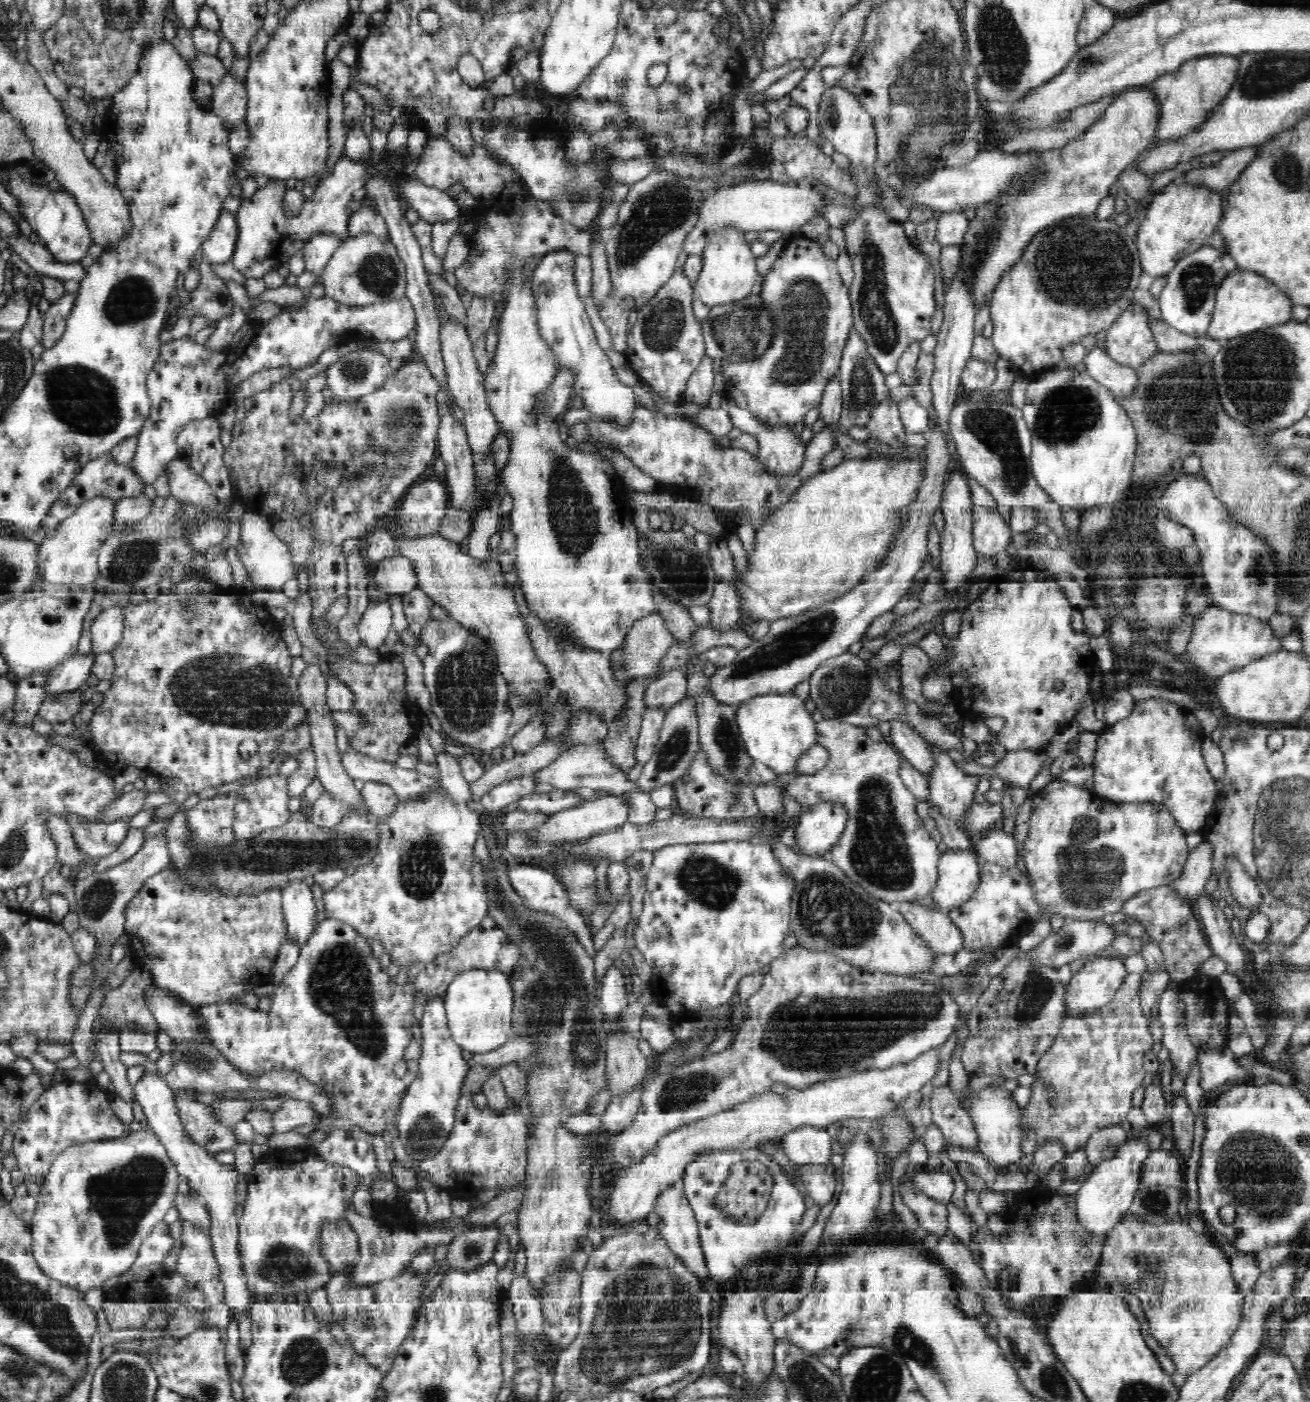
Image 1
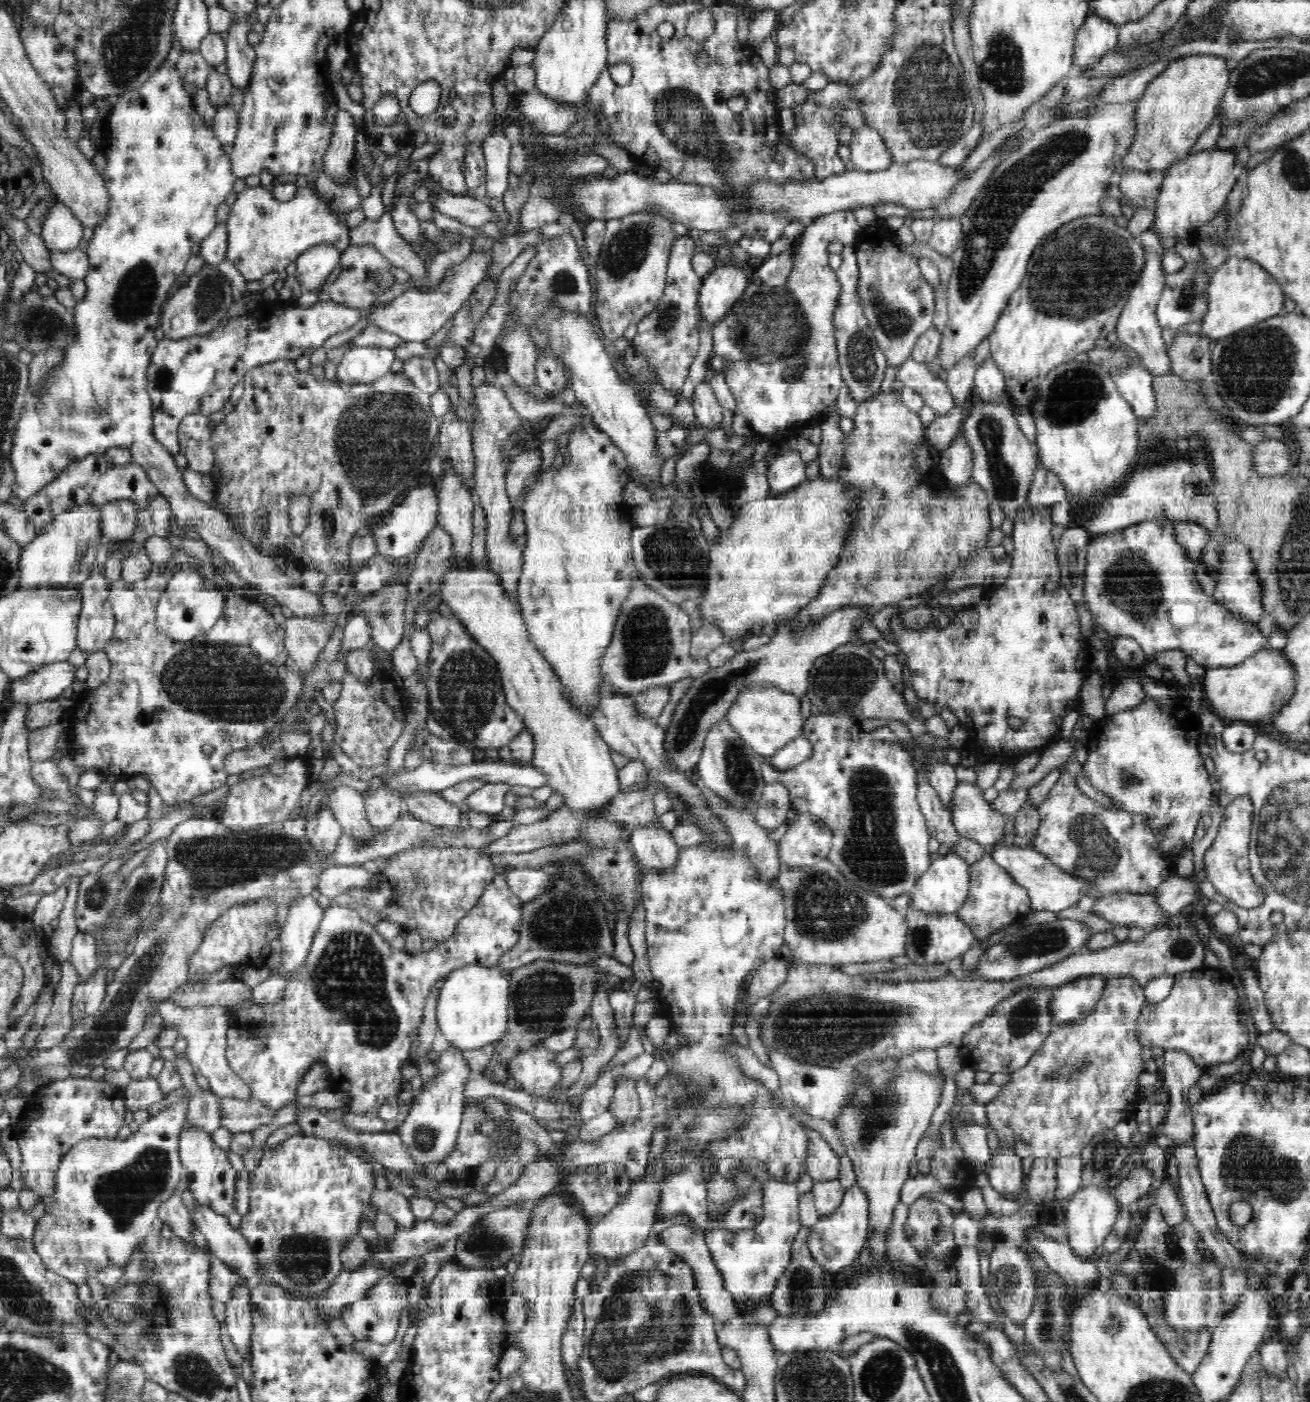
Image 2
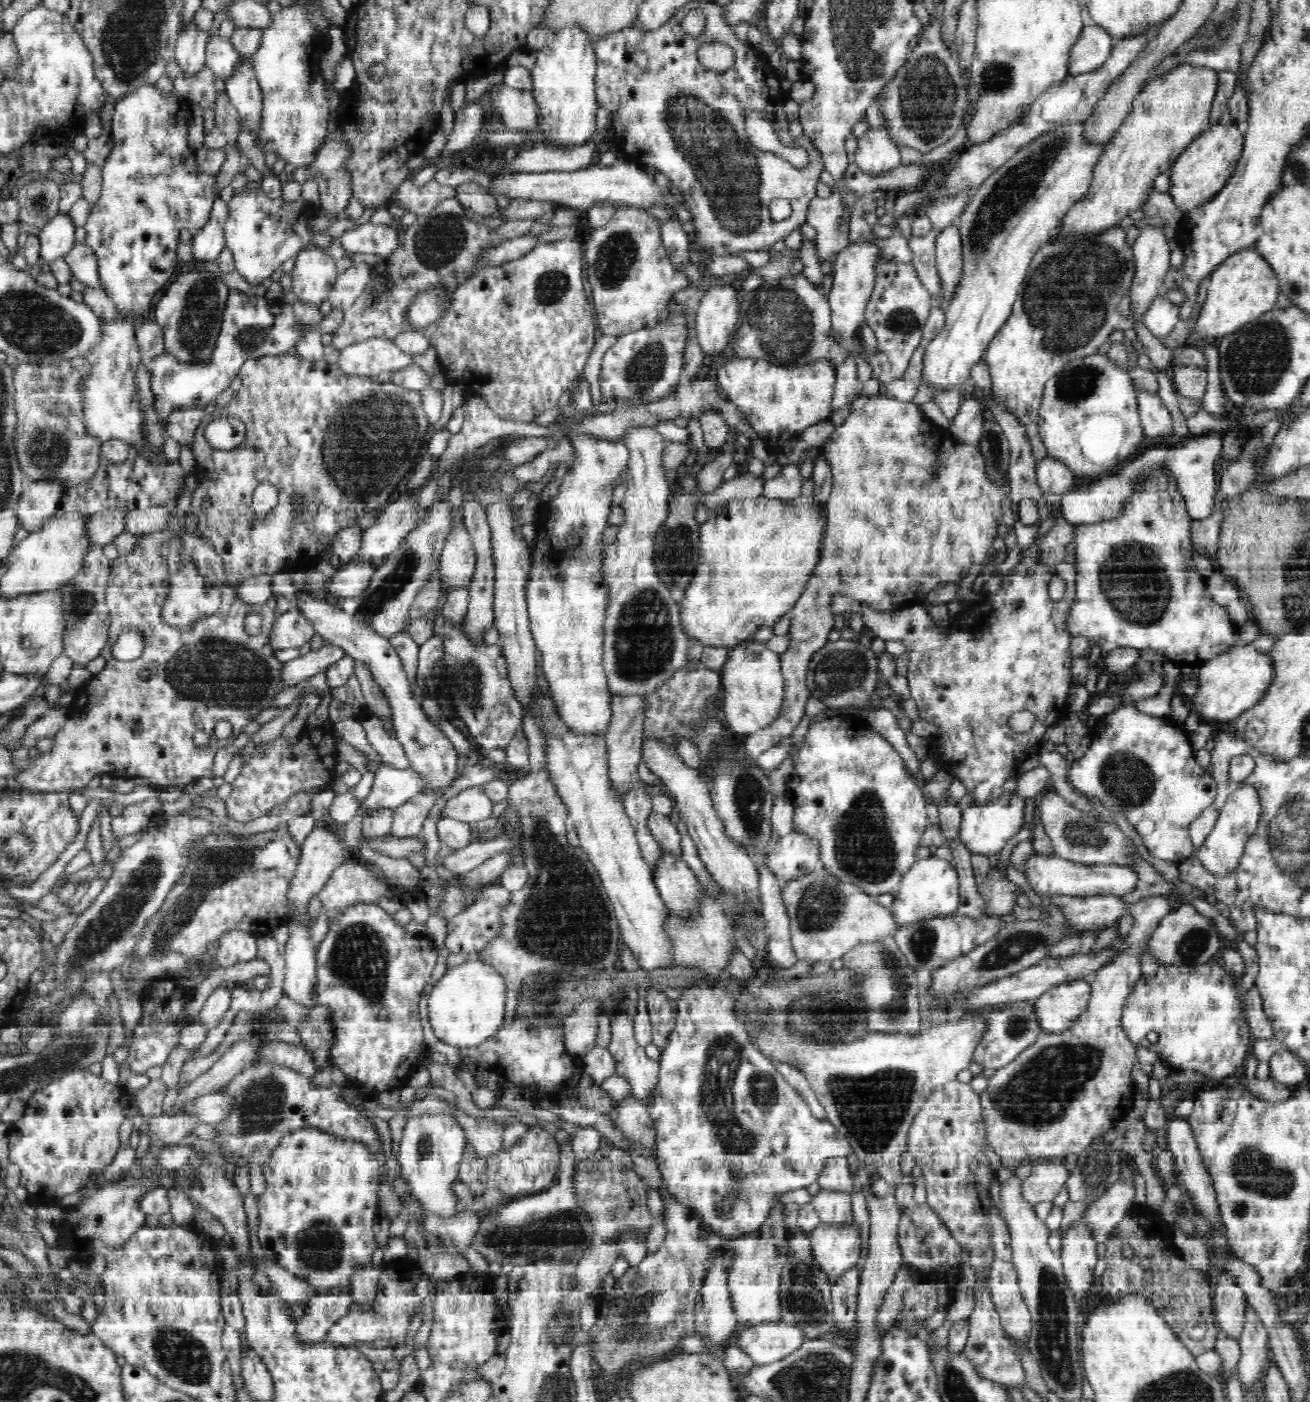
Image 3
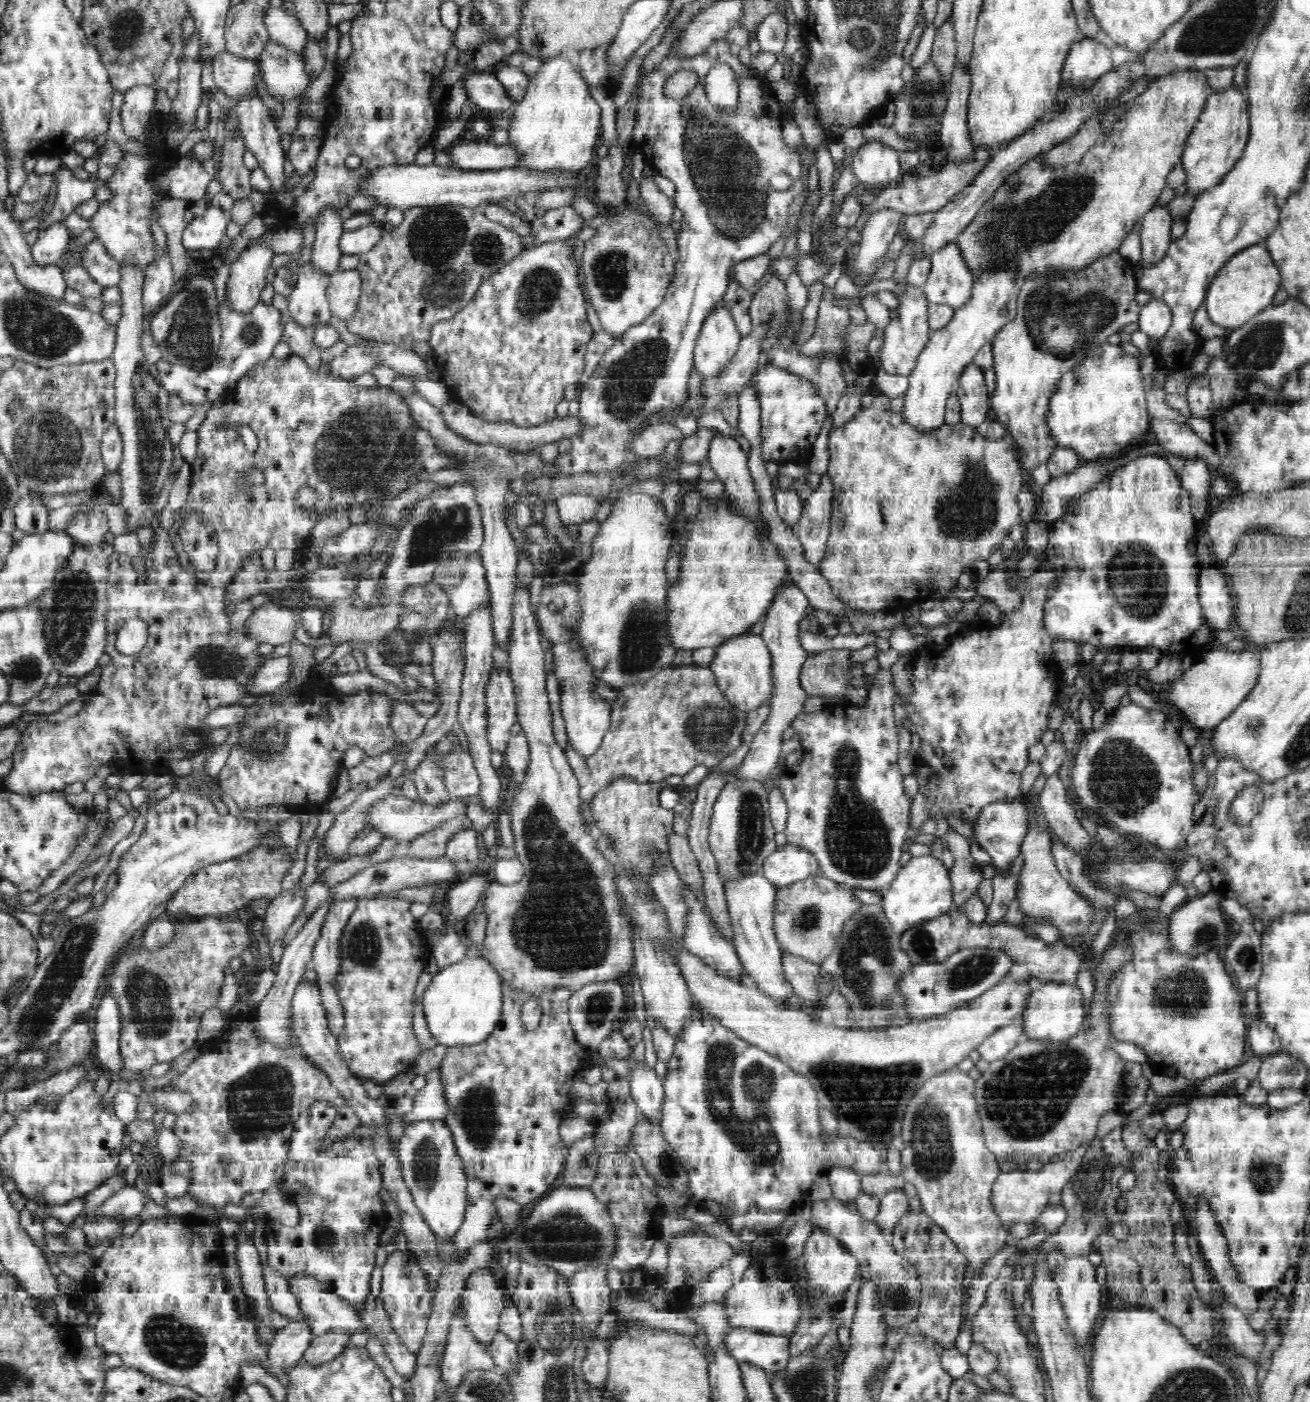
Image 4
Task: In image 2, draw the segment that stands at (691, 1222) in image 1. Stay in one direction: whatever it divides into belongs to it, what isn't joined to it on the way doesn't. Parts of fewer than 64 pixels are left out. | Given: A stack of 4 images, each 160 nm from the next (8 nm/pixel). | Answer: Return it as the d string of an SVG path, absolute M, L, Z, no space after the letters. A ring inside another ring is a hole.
M670 1226L663 1232L655 1235L664 1245L673 1247L673 1250L684 1257L684 1261L693 1269L694 1279L697 1283L697 1292L701 1295L702 1307L714 1317L714 1322L718 1326L734 1315L741 1312L740 1308L734 1303L734 1298L724 1289L724 1280L721 1272L715 1265L711 1252L705 1243L705 1231L700 1228L692 1228L692 1226Z

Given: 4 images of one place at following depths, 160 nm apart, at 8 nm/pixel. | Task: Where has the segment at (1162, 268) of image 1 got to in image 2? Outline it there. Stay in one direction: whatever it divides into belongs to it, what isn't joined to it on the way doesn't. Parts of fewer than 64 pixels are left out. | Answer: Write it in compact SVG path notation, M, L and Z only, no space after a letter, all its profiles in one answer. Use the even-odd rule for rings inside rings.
M1206 147L1172 164L1155 205L1154 233L1159 239L1191 240L1194 228L1212 220L1227 202L1238 176L1240 168L1236 168L1236 151L1232 147Z

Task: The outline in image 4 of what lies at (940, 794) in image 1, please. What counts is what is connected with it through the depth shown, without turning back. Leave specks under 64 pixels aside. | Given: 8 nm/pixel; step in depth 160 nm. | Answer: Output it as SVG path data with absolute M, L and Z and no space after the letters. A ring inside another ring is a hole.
M1022 796L1014 799L1014 802L998 802L985 807L976 829L973 829L974 842L990 854L994 867L1004 870L1016 856L1021 854L1021 844L1027 833L1027 819L1030 816L1029 808L1023 802Z

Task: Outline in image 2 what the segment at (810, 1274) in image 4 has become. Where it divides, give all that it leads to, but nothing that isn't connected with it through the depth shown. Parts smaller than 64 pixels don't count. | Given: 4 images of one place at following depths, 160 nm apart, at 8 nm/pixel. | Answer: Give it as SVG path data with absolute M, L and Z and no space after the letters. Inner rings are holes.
M856 1183L845 1191L844 1200L840 1208L830 1216L822 1217L811 1228L809 1249L814 1260L822 1266L830 1276L840 1275L850 1269L855 1260L860 1256L864 1244L868 1241L870 1214L866 1194L860 1190Z

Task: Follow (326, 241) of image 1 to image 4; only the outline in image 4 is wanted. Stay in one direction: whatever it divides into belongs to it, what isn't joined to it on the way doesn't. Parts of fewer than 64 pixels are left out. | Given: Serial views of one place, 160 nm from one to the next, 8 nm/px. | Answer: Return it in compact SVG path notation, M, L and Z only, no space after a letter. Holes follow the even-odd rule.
M311 262L296 269L294 286L288 300L290 317L304 328L328 325L331 308L326 296L330 275L317 270Z

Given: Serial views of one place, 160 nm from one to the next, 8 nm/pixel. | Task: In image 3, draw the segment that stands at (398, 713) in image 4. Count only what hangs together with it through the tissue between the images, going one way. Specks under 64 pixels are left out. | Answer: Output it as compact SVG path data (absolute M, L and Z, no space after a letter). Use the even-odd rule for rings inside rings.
M356 660L354 668L356 678L360 681L364 699L366 699L367 707L374 716L380 719L388 719L391 722L390 707L388 707L388 699L382 693L380 686L374 681L374 678L364 662Z

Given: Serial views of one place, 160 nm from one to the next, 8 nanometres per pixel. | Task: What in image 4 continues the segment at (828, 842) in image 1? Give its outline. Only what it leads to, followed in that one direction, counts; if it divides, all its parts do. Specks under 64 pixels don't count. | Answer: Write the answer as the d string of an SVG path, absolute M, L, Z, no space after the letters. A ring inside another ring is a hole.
M788 844L772 852L761 870L764 880L770 881L776 889L820 873L818 859L808 849Z

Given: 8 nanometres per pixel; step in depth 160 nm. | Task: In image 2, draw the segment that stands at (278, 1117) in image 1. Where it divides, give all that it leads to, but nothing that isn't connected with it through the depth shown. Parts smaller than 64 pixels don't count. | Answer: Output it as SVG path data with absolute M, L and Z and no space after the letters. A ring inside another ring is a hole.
M219 1098L222 1111L222 1126L232 1133L252 1133L260 1126L270 1124L270 1110L266 1104L256 1098L240 1100L238 1098Z

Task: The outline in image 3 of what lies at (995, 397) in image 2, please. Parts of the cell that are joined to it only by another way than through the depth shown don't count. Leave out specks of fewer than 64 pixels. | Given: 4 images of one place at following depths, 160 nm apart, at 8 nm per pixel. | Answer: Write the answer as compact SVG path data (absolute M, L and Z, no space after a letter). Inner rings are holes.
M990 389L983 390L981 398L986 406L988 416L994 418L1001 426L1004 436L1009 442L1008 477L1011 486L1009 497L1015 516L1013 528L1016 533L1017 544L1022 549L1018 564L1012 567L1009 573L1001 577L1000 588L994 594L988 596L988 600L992 602L992 610L994 610L992 614L996 616L998 622L1002 622L1002 628L988 628L988 630L984 630L984 634L980 634L982 638L972 638L972 630L970 630L970 634L968 634L968 630L960 630L960 628L966 628L966 624L964 624L966 622L966 606L963 606L964 614L958 622L958 627L950 628L950 632L940 632L938 624L929 616L927 609L922 605L916 605L896 613L873 612L873 608L870 608L867 604L841 594L834 594L832 604L830 604L834 614L844 614L844 612L860 614L865 626L878 638L884 641L900 640L900 644L909 654L908 685L912 698L918 707L920 719L932 722L940 728L940 736L938 736L938 744L936 744L938 750L936 750L936 758L933 759L940 770L954 772L954 776L958 774L958 778L964 780L964 784L968 786L968 792L975 799L973 806L984 806L984 804L990 802L990 798L996 800L1001 796L1000 788L1008 780L1010 768L1016 766L1018 760L1027 758L1026 752L1022 752L1022 750L1040 748L1046 730L1055 725L1055 721L1058 720L1063 711L1068 710L1068 692L1074 684L1071 670L1073 658L1070 656L1069 647L1070 640L1074 637L1063 628L1063 622L1069 615L1071 604L1075 598L1076 567L1075 564L1069 562L1047 565L1038 561L1040 545L1036 544L1036 536L1038 536L1040 524L1053 517L1053 514L1051 505L1042 495L1043 492L1036 481L1036 463L1031 452L1031 446L1027 442L1018 420L1015 420L1010 412L1005 412L997 402L991 400ZM1024 498L1036 500L1041 508L1039 520L1034 525L1027 526L1019 520L1018 503L1022 502ZM1054 576L1065 581L1066 590L1062 599L1049 597L1049 592L1052 592L1050 580ZM1022 711L1030 712L1035 717L1035 724L1029 732L1016 733L1008 727L1007 720L1014 712Z

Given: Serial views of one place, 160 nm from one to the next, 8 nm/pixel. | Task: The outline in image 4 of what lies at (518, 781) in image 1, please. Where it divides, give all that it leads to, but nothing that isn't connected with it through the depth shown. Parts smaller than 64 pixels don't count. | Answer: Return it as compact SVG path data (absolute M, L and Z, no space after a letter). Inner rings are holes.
M399 794L386 797L386 799L380 800L371 807L371 812L368 812L366 825L372 825L372 827L378 829L383 837L396 839L398 844L407 845L418 835L438 828L441 824L451 819L466 817L468 812L468 804L463 804L463 802L457 800L457 798L451 798L442 806L432 806L430 804L421 803L420 801L414 802Z

